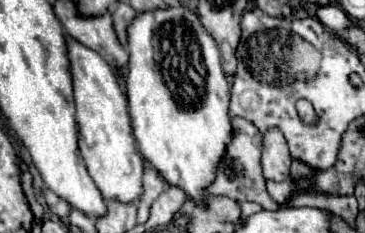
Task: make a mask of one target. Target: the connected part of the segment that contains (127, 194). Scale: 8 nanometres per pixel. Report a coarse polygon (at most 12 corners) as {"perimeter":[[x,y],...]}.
{"perimeter":[[66,37],[78,145],[106,201],[138,203],[144,159],[112,67]]}

